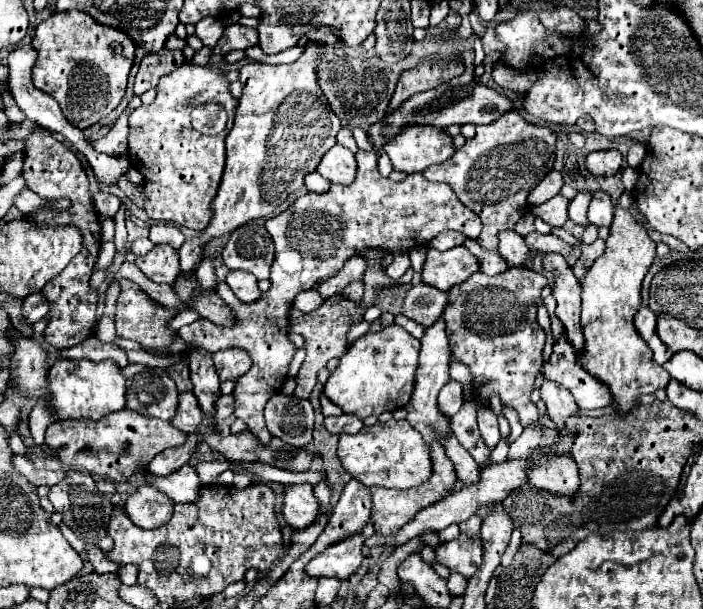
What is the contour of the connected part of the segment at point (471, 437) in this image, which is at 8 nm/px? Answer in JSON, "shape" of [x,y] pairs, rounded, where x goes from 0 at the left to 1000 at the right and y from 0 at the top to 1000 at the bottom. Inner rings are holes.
{"shape":[[[661,658],[651,680],[640,690],[640,703],[646,709],[646,716],[651,719],[651,726],[674,749],[674,755],[680,755],[680,762],[691,759],[697,749],[697,739],[688,732],[683,708],[677,690],[681,663],[676,658]]]}

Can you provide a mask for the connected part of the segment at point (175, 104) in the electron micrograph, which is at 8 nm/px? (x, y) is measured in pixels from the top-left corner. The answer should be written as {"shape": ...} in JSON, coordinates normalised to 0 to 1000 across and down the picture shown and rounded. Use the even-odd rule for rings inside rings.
{"shape":[[[256,108],[228,131],[225,158],[216,171],[202,171],[185,187],[182,259],[188,276],[205,286],[205,345],[213,361],[233,361],[273,378],[296,371],[302,358],[299,332],[310,315],[319,282],[319,227],[327,210],[304,223],[290,223],[273,210],[270,184],[304,164],[330,187],[339,164],[327,154],[324,138],[319,122],[299,108]]]}

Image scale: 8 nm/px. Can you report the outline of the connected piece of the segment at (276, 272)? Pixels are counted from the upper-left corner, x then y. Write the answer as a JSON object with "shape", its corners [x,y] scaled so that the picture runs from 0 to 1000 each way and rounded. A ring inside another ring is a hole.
{"shape":[[[509,246],[506,250],[506,263],[509,263],[509,289],[504,296],[504,302],[498,305],[481,305],[475,302],[469,309],[469,315],[464,319],[432,319],[427,322],[410,345],[404,345],[398,355],[384,358],[378,365],[378,378],[384,381],[390,404],[393,404],[393,420],[387,430],[387,447],[384,447],[384,476],[370,483],[370,493],[347,499],[341,496],[330,476],[313,463],[307,470],[307,483],[316,486],[316,493],[324,499],[324,506],[330,509],[330,519],[336,525],[333,535],[310,535],[293,522],[282,522],[279,529],[259,535],[253,542],[253,548],[273,568],[284,568],[296,578],[310,578],[310,575],[321,575],[321,571],[344,571],[356,581],[358,588],[358,604],[341,617],[333,627],[333,683],[341,686],[344,693],[353,696],[353,706],[367,719],[367,726],[373,732],[381,732],[387,716],[373,690],[373,670],[378,667],[378,660],[384,657],[384,650],[395,647],[395,640],[401,637],[404,624],[407,624],[407,611],[410,611],[410,598],[421,578],[418,565],[410,558],[410,525],[413,525],[413,506],[418,499],[421,483],[447,473],[455,460],[475,453],[489,430],[523,407],[541,407],[541,411],[586,411],[595,404],[609,401],[623,381],[629,378],[649,378],[657,381],[663,391],[680,391],[683,384],[683,358],[666,345],[651,322],[646,322],[646,312],[637,302],[623,302],[623,299],[612,299],[606,296],[600,286],[580,286],[572,299],[558,299],[552,292],[546,292],[538,282],[535,273],[535,250],[521,250],[521,246]]]}

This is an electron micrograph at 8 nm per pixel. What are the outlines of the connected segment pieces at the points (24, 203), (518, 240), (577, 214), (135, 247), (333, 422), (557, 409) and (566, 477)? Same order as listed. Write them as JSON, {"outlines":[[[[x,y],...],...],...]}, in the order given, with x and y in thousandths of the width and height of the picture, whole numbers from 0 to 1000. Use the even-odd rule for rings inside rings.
{"outlines":[[[[34,309],[23,325],[20,325],[20,338],[31,348],[31,351],[43,351],[43,348],[48,348],[51,342],[60,342],[60,338],[65,338],[68,332],[65,328],[60,328],[57,322],[51,322],[46,312],[40,312],[40,309]]],[[[728,378],[711,381],[711,401],[708,401],[708,417],[720,427],[723,440],[734,440],[734,437],[745,437],[748,424],[751,424],[751,407],[743,388],[737,388]]],[[[822,315],[819,325],[811,328],[811,335],[808,335],[808,355],[811,355],[817,365],[828,368],[831,374],[839,368],[836,358],[834,358],[834,345],[836,345],[839,325],[842,325],[842,315]]],[[[196,391],[196,394],[191,394],[191,401],[188,401],[188,417],[202,420],[202,417],[213,414],[216,407],[219,407],[219,397],[216,397],[213,391]]],[[[486,680],[486,683],[467,683],[464,690],[464,706],[469,713],[509,713],[515,706],[515,690],[498,680]]],[[[774,624],[771,637],[768,637],[768,654],[777,663],[777,677],[780,683],[794,696],[802,700],[802,690],[808,683],[817,683],[819,677],[825,677],[825,670],[819,667],[817,654],[811,650],[811,644],[805,637],[799,637],[794,627],[785,624]]],[[[765,736],[757,742],[757,768],[751,782],[757,798],[788,814],[811,814],[825,801],[817,752],[811,745],[785,749],[782,742],[777,742],[777,736]]]]}

